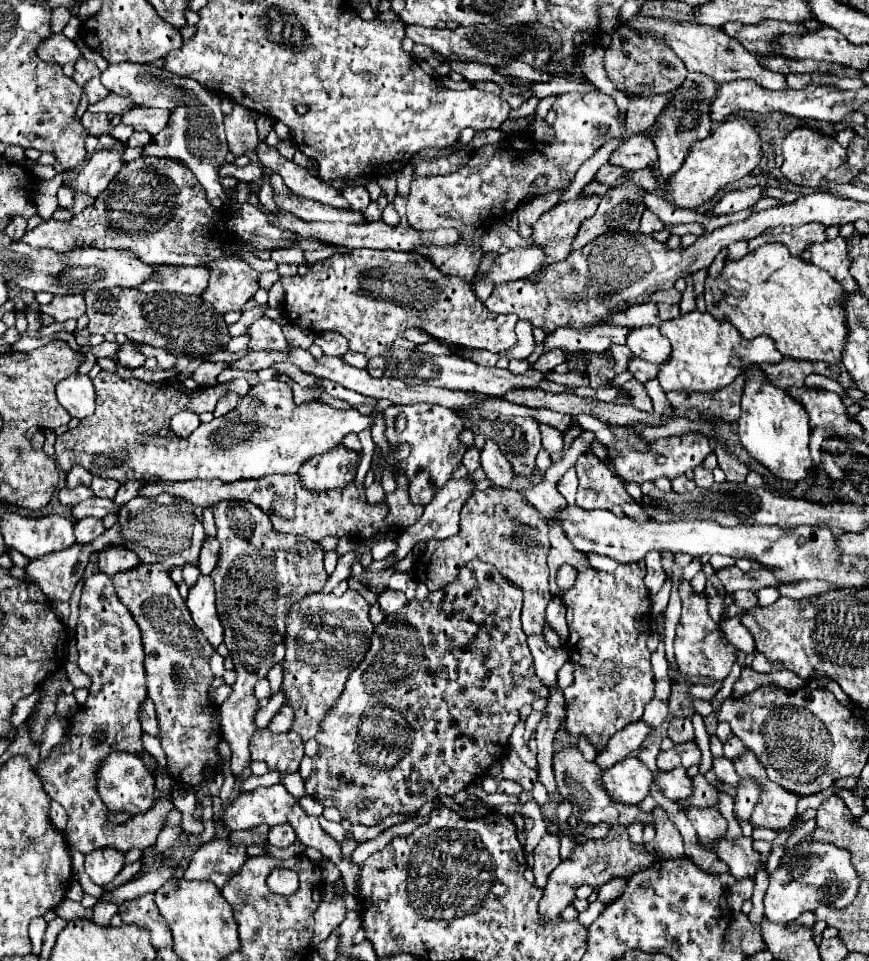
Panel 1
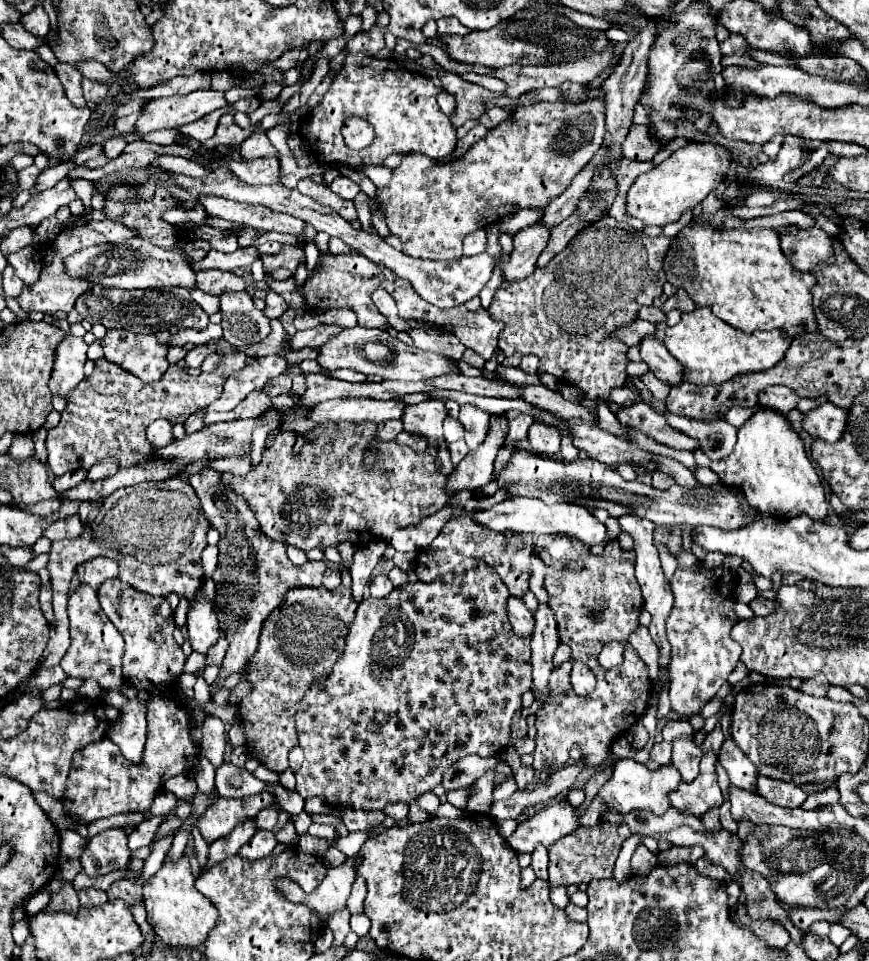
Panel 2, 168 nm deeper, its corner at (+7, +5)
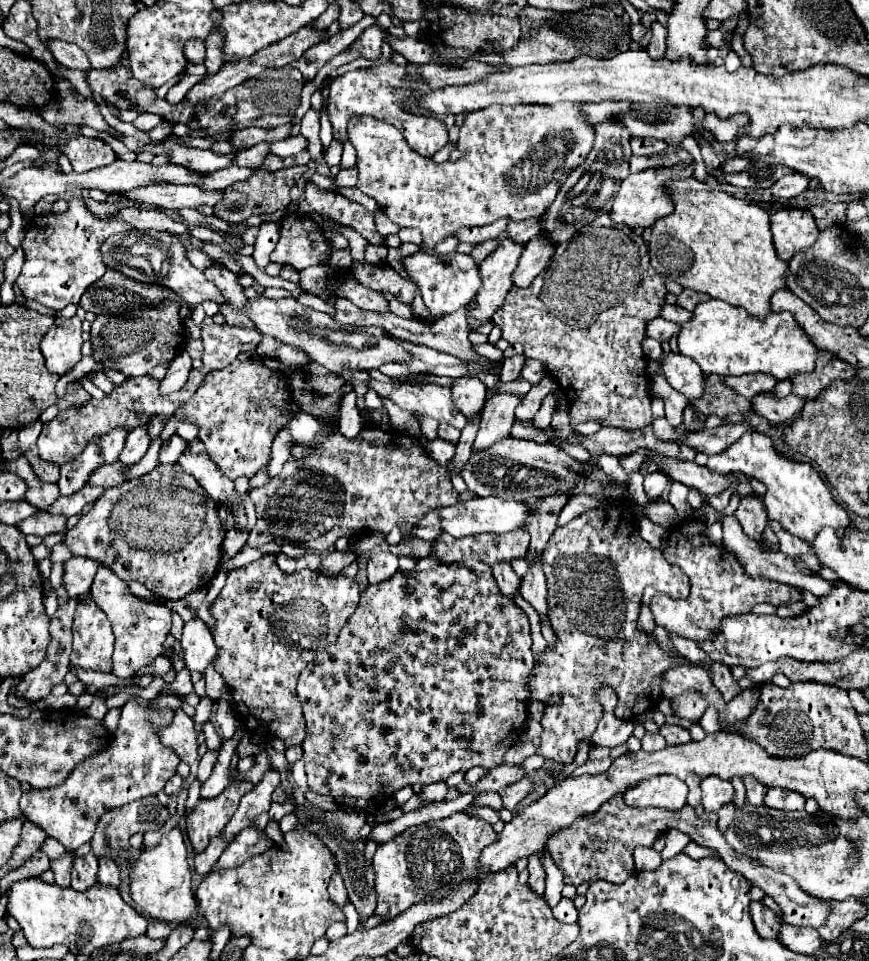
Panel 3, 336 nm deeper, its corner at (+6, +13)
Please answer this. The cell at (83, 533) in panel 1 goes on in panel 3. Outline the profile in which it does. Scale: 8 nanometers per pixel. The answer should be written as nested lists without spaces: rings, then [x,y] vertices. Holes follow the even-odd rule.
[[[41,510],[39,514],[33,514],[31,518],[25,518],[17,524],[21,534],[35,534],[35,536],[47,536],[53,532],[61,532],[65,528],[67,518],[65,516],[55,516],[55,514],[47,514],[45,510]]]

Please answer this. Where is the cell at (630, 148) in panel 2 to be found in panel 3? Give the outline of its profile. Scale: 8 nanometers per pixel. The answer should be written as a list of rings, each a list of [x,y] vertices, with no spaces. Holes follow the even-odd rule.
[[[631,138],[631,148],[633,148],[633,154],[653,156],[653,154],[665,152],[667,144],[665,142],[659,142],[659,140],[639,140],[639,138]]]

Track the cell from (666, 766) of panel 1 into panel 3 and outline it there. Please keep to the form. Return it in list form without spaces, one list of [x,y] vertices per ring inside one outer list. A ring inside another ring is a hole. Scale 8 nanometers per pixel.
[[[647,732],[643,738],[641,738],[641,744],[643,744],[643,750],[647,752],[657,752],[657,750],[663,750],[667,744],[663,740],[663,736],[657,732],[657,734],[651,734]]]

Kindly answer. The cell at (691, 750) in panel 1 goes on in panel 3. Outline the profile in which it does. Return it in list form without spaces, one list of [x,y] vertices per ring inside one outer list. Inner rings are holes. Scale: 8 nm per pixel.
[[[687,778],[685,782],[687,782],[687,786],[689,786],[687,804],[689,804],[689,806],[693,806],[693,808],[701,806],[701,788],[699,788],[699,782],[701,782],[701,778]]]

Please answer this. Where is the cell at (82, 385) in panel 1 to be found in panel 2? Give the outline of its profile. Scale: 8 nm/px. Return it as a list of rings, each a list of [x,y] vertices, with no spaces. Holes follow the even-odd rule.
[[[66,320],[54,322],[58,328],[66,332],[66,338],[60,342],[56,350],[56,362],[50,378],[50,392],[54,396],[68,398],[68,394],[84,380],[84,362],[86,362],[86,342],[70,334],[70,326]]]

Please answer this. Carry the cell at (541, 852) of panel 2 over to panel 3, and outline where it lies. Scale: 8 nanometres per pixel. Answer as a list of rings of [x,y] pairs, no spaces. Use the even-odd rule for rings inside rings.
[[[537,854],[531,856],[531,858],[527,858],[527,870],[529,870],[527,884],[531,886],[531,890],[537,896],[543,896],[543,890],[545,890],[545,872],[543,872],[543,866],[541,866]]]

